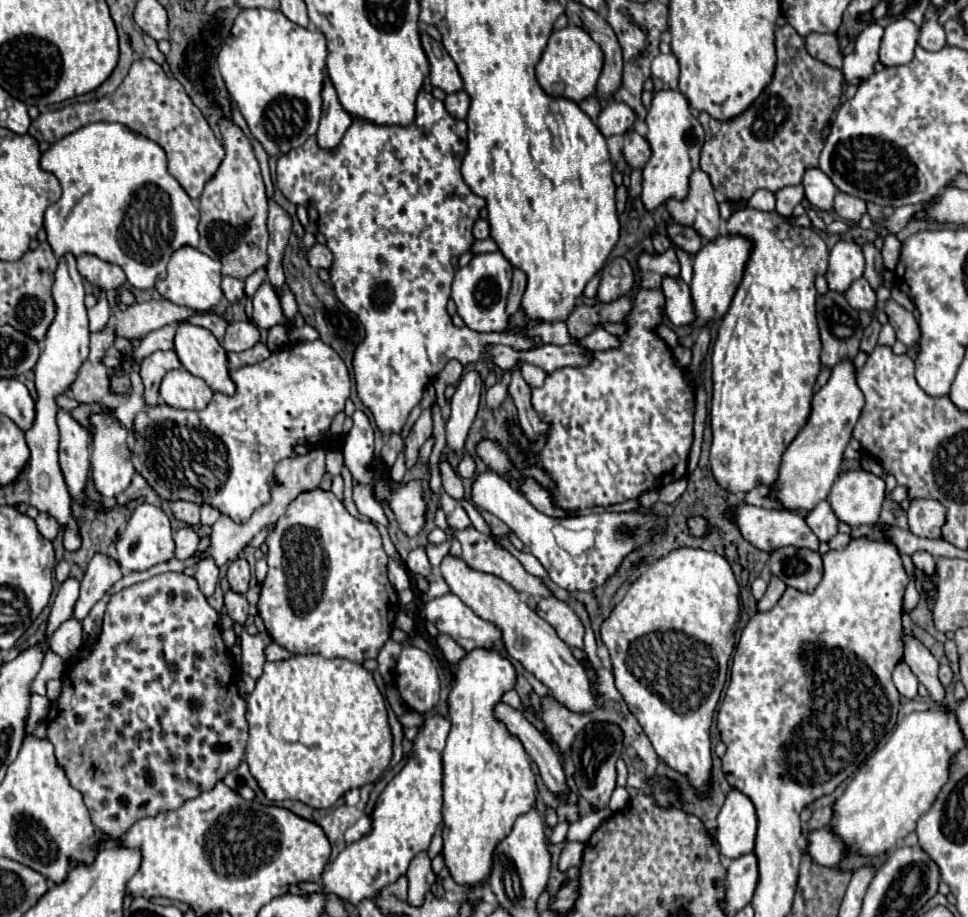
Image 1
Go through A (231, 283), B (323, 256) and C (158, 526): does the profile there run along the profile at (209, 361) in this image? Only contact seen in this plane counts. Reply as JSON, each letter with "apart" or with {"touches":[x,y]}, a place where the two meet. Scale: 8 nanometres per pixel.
{"A":"apart","B":"apart","C":"apart"}

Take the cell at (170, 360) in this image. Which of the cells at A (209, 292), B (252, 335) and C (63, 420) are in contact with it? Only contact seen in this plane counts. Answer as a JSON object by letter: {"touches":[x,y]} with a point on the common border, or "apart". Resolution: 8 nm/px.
{"A":"apart","B":"apart","C":"apart"}

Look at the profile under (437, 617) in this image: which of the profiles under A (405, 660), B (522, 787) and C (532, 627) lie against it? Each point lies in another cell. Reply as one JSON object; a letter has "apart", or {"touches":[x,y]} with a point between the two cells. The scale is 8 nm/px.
{"A":"apart","B":{"touches":[484,648]},"C":{"touches":[481,617]}}

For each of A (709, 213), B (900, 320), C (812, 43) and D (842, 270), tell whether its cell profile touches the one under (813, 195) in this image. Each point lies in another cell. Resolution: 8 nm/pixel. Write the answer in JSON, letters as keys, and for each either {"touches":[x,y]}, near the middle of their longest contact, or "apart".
{"A":"apart","B":"apart","C":"apart","D":"apart"}

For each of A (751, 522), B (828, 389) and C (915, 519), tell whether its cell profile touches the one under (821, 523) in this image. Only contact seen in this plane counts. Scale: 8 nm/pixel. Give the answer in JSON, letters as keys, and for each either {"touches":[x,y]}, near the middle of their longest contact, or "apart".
{"A":{"touches":[810,529]},"B":{"touches":[815,506]},"C":"apart"}

